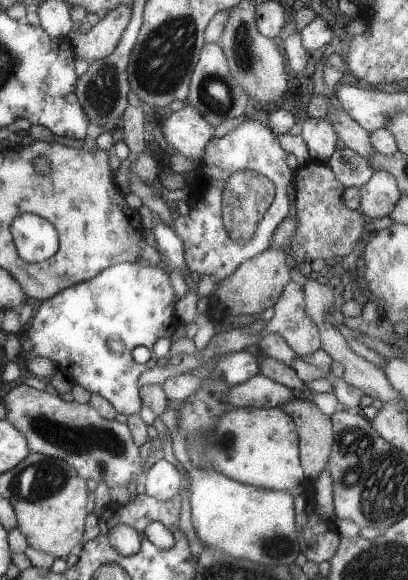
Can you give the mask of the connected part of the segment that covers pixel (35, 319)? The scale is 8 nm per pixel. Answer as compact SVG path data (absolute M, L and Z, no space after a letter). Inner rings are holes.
M142 260L118 263L98 273L90 280L68 287L62 293L34 304L35 311L23 332L23 337L30 338L34 343L31 349L33 355L53 359L58 368L68 373L72 382L86 387L91 394L103 396L112 403L118 413L126 416L139 414L142 408L140 404L142 389L138 386L139 378L148 368L156 367L159 359L156 353L152 352L152 348L156 340L168 338L176 330L176 320L174 320L176 298L174 298L174 288L170 284L170 276L166 268L162 270L160 264L151 265ZM112 338L118 338L124 343L123 354L115 354L111 351L109 342ZM137 346L146 346L152 352L148 362L140 364L134 361L132 350Z

